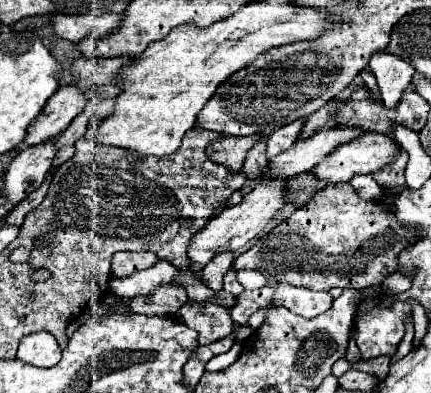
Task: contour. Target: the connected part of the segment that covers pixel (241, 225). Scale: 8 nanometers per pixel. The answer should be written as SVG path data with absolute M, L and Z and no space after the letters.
M268 180L266 184L258 184L254 186L240 204L226 208L224 212L220 212L216 218L212 218L206 228L202 228L200 232L196 232L196 236L192 236L190 240L190 248L188 248L188 268L190 270L202 270L214 256L218 256L220 252L236 252L238 248L242 248L248 240L252 240L266 224L268 220L284 206L284 196L286 196L286 186L282 180Z

